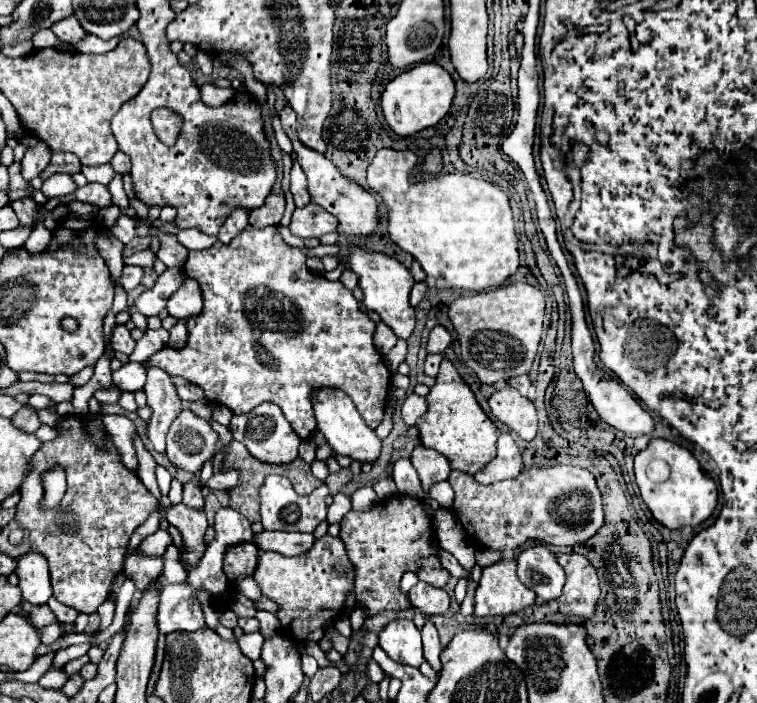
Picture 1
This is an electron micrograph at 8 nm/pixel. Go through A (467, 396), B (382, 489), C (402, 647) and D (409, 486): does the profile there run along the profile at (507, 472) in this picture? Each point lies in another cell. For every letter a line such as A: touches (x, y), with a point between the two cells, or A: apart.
A: touches (485, 466)
B: apart
C: apart
D: apart

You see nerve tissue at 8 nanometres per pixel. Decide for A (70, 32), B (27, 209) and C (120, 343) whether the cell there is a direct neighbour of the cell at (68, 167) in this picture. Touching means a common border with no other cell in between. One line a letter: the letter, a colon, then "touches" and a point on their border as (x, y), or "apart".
A: apart
B: apart
C: apart

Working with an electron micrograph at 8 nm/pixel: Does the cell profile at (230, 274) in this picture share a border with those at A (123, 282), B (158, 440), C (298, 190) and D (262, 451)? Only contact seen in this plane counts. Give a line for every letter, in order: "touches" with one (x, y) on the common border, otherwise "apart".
A: apart
B: touches (161, 369)
C: apart
D: touches (281, 411)

